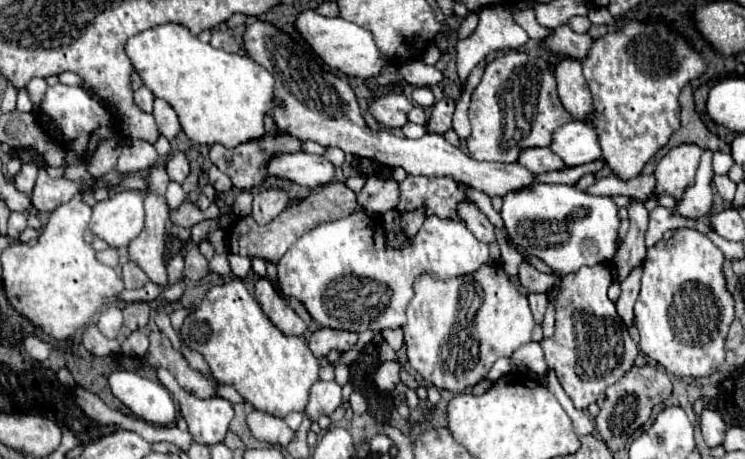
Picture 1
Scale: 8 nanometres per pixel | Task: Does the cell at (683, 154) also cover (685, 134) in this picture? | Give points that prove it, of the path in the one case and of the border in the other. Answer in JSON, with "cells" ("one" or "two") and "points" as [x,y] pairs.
{"cells":"two","points":[[655,174],[657,162],[660,162],[660,159],[672,147],[694,144],[703,150]]}

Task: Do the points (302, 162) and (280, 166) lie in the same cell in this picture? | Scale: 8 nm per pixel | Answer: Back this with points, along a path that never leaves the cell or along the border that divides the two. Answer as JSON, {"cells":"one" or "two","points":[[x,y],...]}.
{"cells":"one","points":[[291,162]]}

